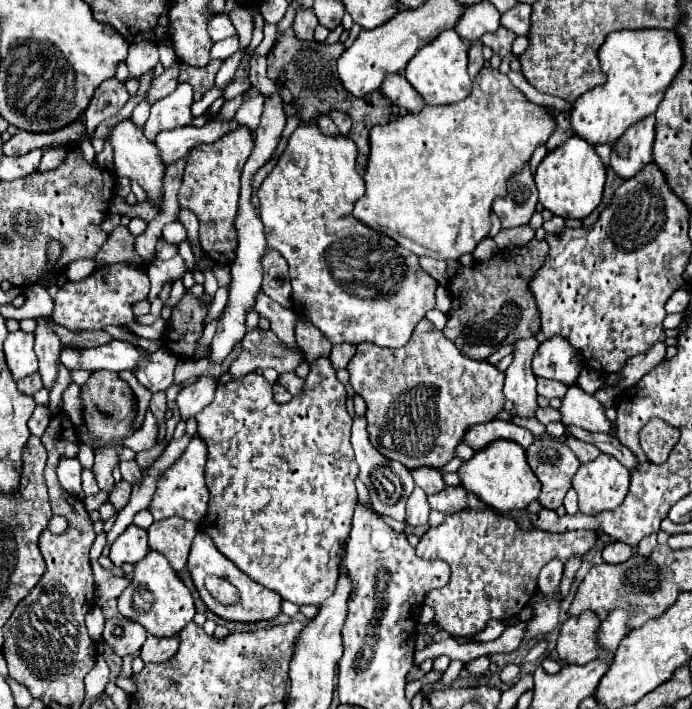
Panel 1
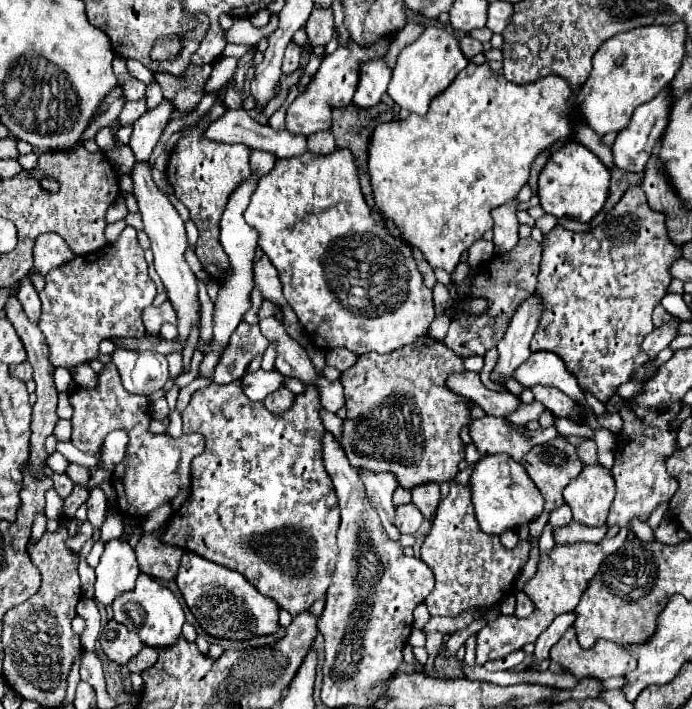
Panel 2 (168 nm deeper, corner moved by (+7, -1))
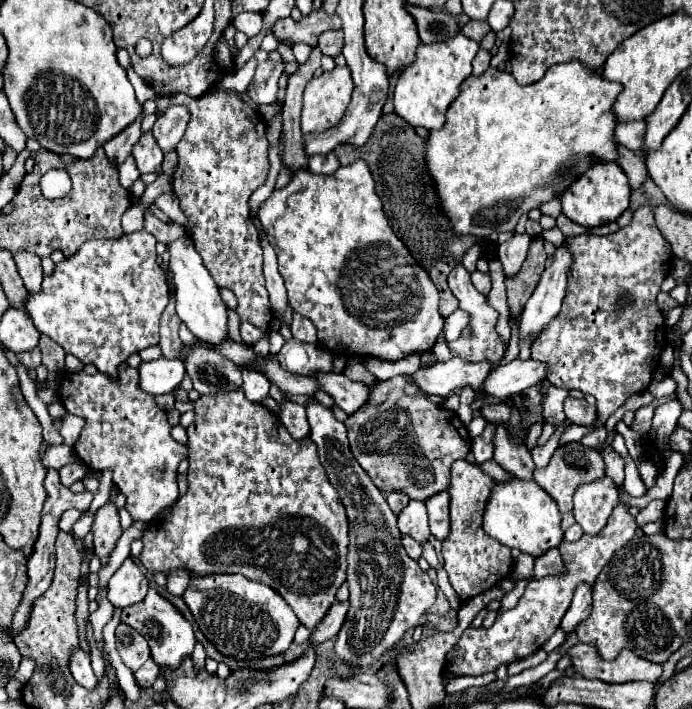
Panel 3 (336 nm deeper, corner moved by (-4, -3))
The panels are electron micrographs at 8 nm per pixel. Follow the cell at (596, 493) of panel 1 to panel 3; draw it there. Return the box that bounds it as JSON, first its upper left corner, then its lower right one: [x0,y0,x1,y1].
[574,477,618,535]

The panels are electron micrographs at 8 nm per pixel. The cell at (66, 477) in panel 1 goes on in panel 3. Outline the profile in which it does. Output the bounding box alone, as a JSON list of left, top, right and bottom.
[40,445,74,469]

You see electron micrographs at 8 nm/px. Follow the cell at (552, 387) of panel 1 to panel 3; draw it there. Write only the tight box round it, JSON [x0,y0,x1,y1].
[564,397,598,427]

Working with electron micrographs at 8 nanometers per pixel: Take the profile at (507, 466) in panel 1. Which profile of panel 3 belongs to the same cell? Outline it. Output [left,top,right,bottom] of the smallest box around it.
[484,479,562,557]

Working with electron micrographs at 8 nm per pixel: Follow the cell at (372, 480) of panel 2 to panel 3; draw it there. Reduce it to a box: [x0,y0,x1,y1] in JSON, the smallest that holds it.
[402,535,422,561]

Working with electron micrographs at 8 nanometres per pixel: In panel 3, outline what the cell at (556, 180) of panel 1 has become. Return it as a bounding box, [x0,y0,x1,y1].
[562,163,630,227]

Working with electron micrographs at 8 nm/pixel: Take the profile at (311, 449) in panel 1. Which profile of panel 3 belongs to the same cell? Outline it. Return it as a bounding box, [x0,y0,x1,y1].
[140,391,348,631]

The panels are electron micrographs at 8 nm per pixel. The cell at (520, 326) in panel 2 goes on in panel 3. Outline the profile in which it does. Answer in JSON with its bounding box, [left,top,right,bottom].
[520,243,572,339]

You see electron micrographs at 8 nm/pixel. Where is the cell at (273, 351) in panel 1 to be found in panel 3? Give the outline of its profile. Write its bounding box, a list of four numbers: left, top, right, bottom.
[240,321,264,343]

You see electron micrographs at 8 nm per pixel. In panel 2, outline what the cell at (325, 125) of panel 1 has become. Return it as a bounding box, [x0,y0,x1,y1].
[307,131,335,155]

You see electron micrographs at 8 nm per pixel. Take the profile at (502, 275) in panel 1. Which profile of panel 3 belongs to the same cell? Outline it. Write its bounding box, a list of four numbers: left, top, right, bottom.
[506,237,546,317]

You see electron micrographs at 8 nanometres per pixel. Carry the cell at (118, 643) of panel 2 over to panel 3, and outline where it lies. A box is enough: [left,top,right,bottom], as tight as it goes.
[116,623,150,671]

